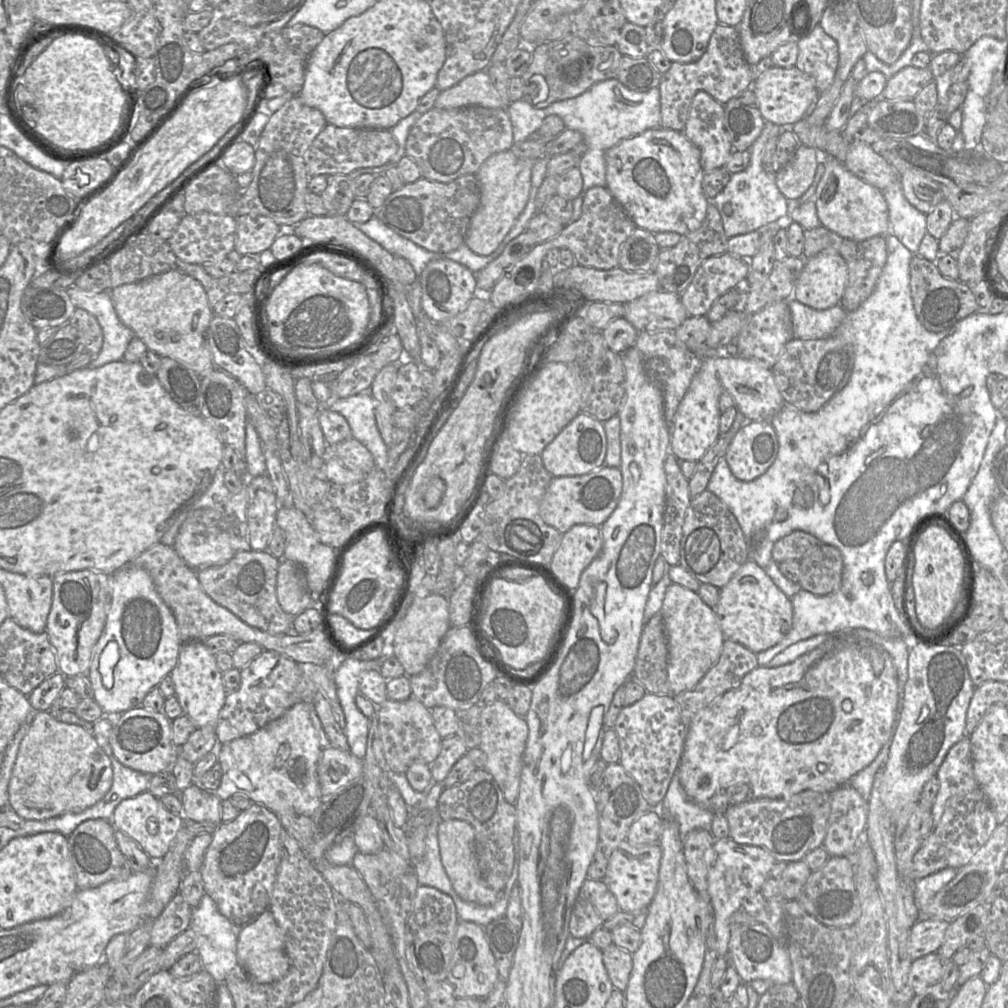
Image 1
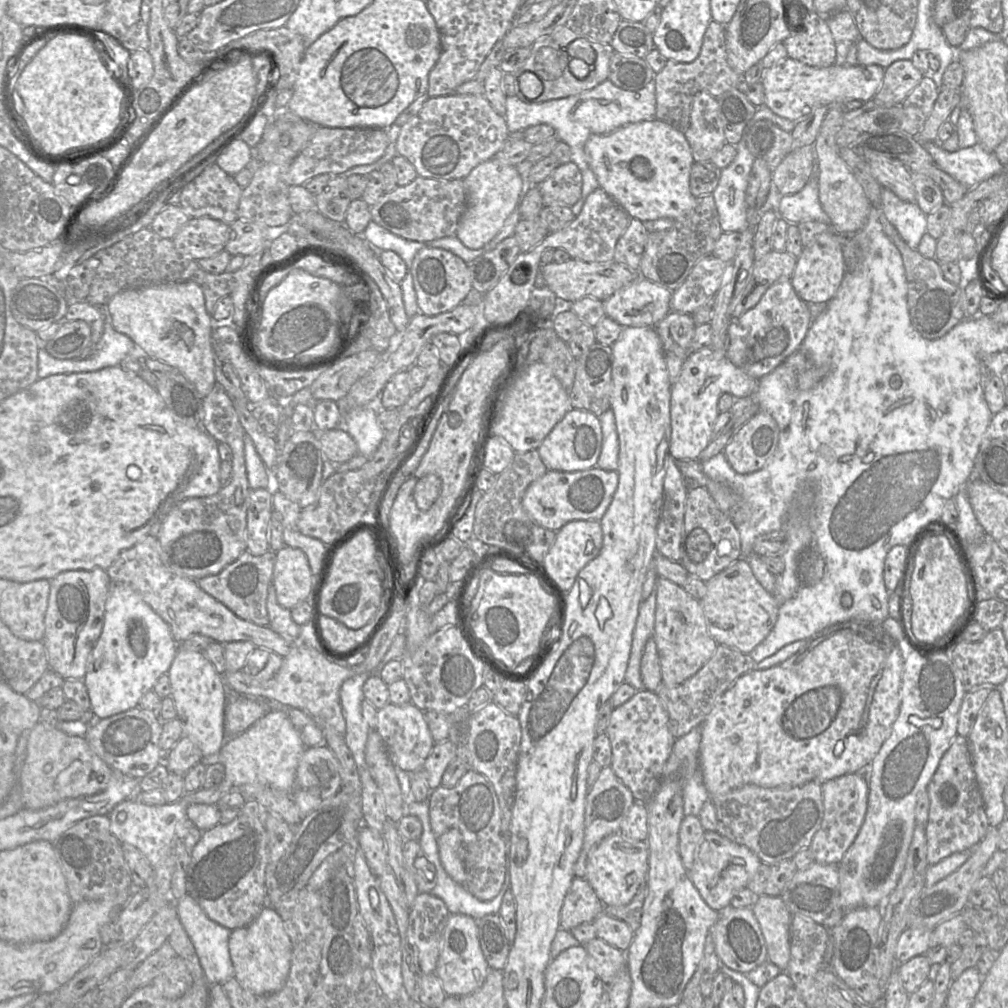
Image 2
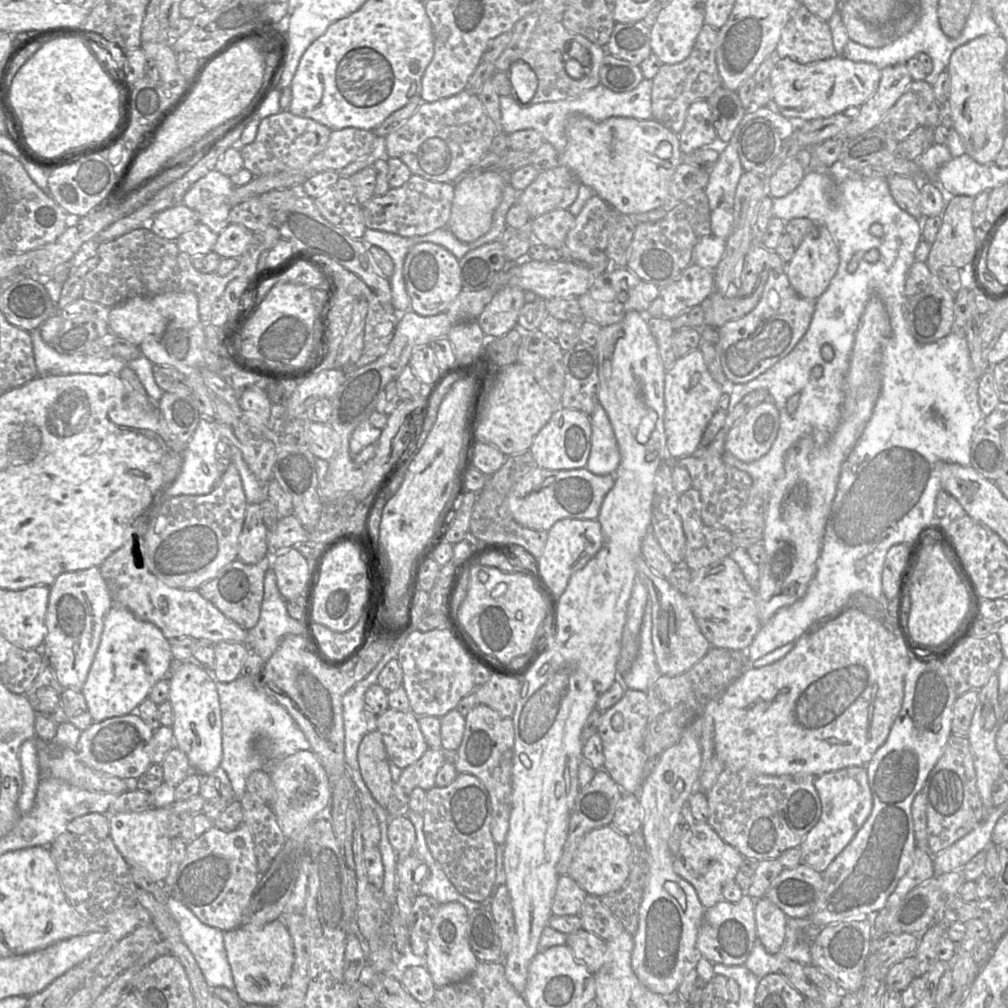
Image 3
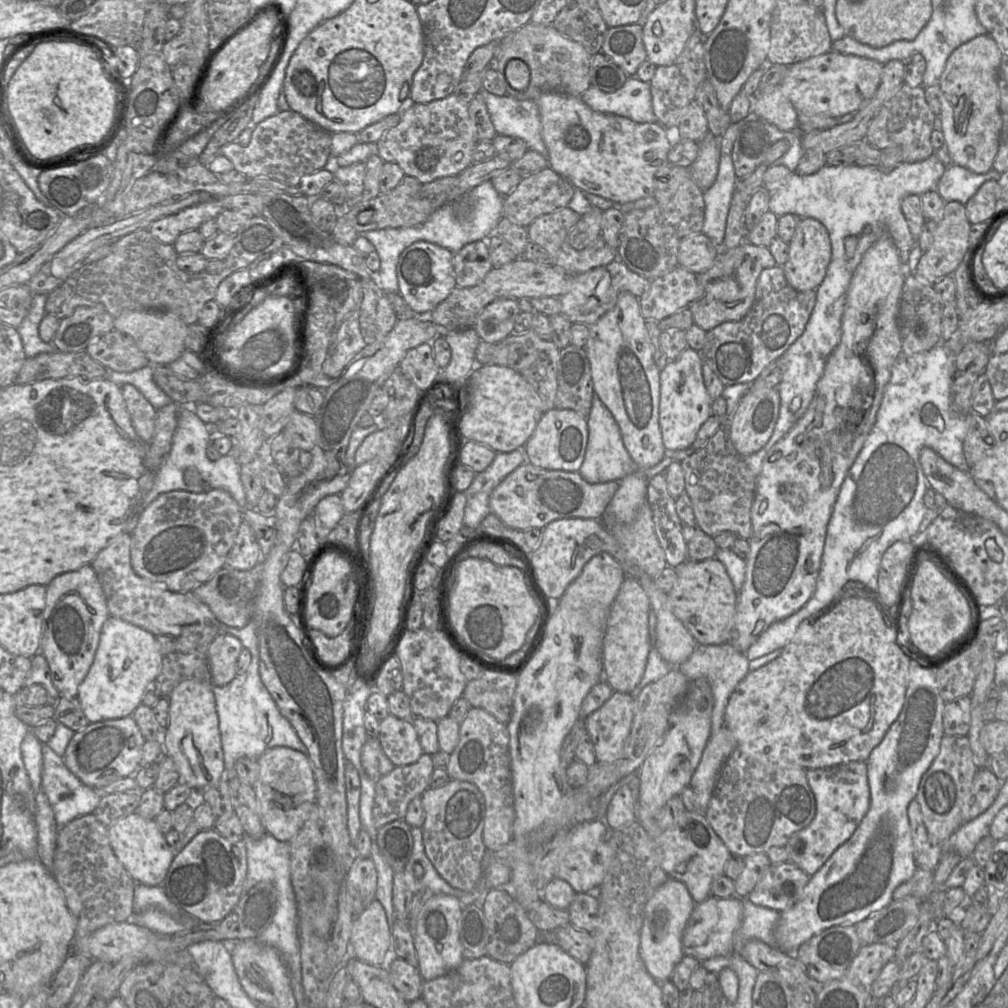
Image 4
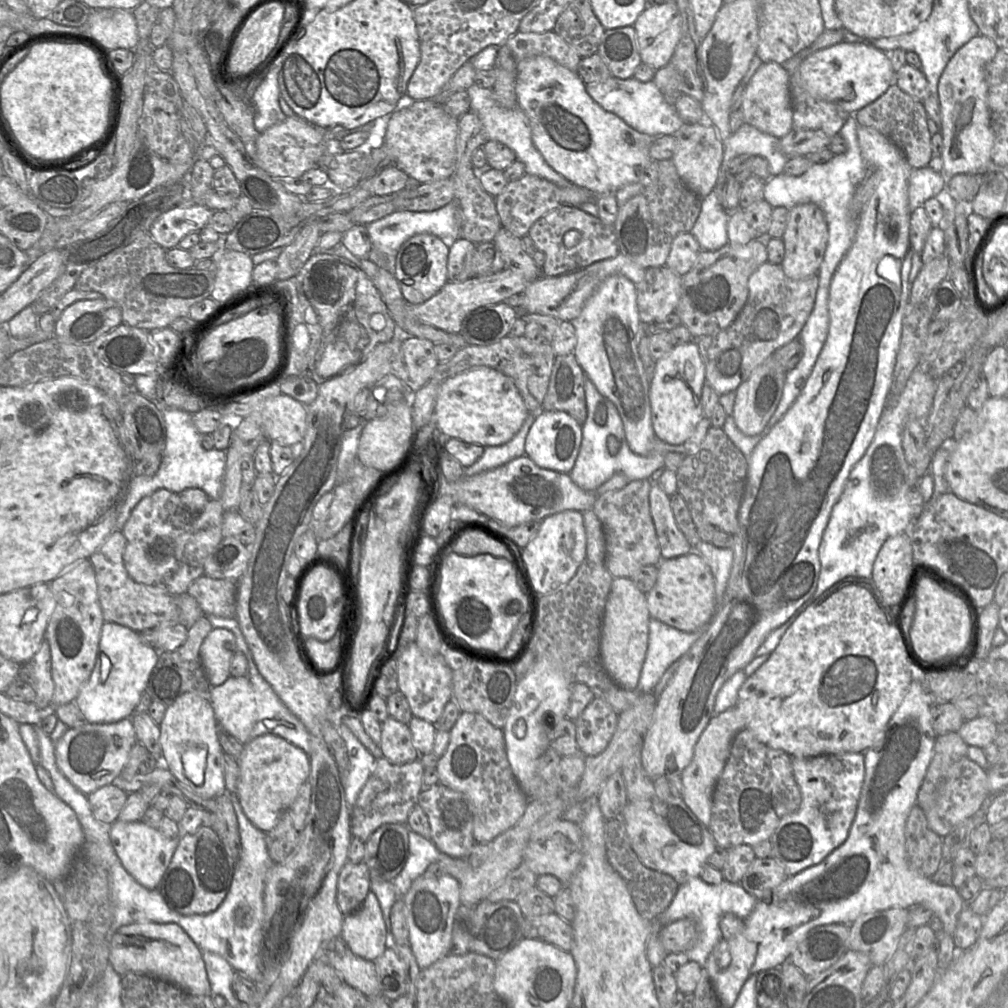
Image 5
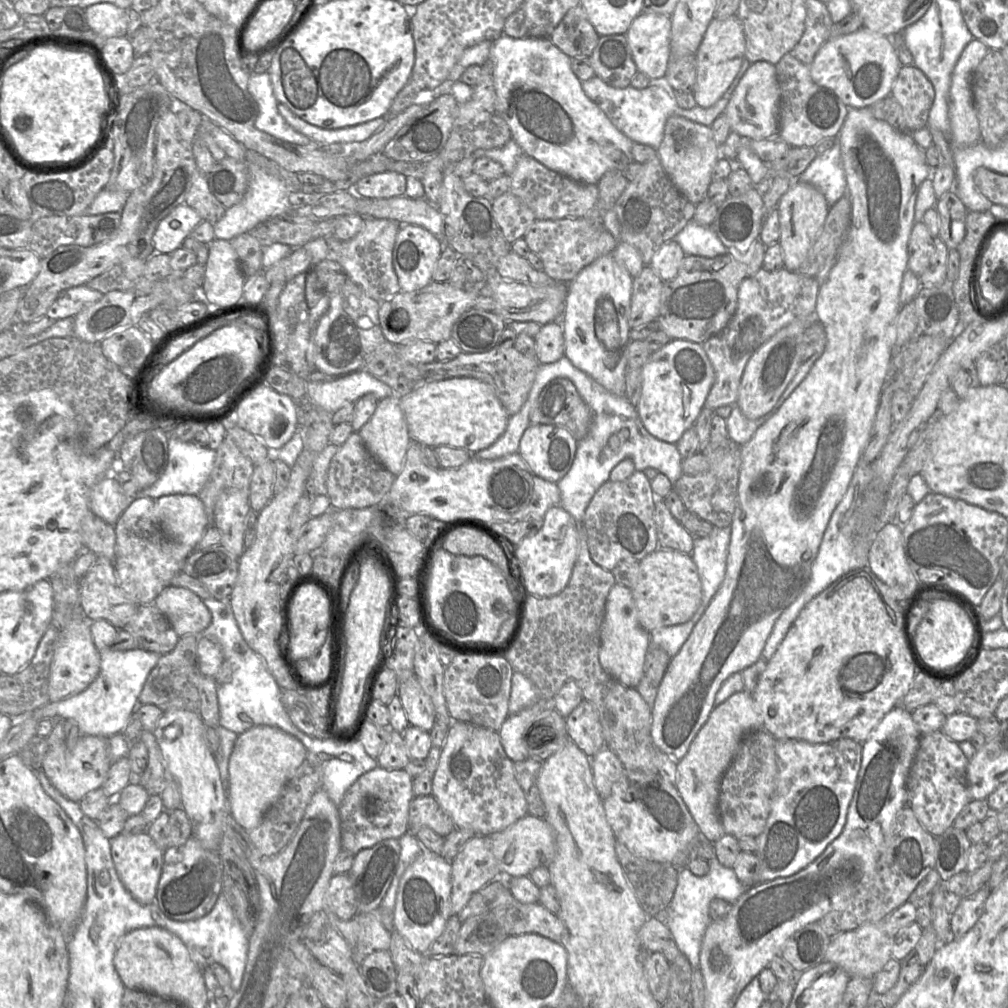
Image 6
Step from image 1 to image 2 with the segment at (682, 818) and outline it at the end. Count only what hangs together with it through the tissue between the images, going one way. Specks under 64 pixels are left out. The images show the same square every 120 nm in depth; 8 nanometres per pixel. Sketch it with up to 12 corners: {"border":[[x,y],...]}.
{"border":[[701,724],[675,740],[663,778],[678,780],[684,815],[710,800],[699,765]]}

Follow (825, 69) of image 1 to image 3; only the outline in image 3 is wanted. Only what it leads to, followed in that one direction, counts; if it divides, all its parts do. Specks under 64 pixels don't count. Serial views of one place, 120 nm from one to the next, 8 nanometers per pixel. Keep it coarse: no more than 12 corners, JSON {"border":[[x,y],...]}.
{"border":[[800,3],[775,52],[800,64],[832,57],[828,22]]}

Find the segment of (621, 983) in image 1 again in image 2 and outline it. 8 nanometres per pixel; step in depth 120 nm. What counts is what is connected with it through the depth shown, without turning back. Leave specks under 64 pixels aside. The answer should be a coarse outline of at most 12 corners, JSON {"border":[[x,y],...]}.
{"border":[[600,938],[581,943],[588,965],[609,985],[627,953]]}

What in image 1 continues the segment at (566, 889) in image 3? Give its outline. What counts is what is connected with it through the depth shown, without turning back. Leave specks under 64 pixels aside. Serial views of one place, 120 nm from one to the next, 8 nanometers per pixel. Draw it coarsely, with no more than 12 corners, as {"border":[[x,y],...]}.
{"border":[[586,879],[570,934],[588,939],[620,911],[602,880]]}

